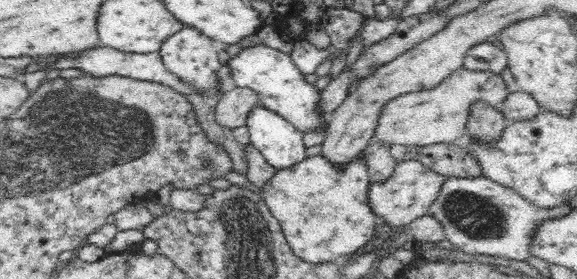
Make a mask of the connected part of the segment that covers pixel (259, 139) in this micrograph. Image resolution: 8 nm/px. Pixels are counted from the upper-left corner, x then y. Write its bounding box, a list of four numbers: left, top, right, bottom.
[246,105,307,172]

